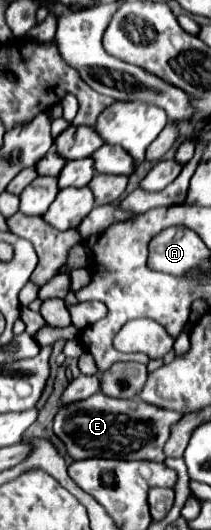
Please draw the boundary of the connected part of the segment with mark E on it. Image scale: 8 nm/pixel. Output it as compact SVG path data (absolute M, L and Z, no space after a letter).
M103 392L93 394L87 400L59 404L55 414L55 434L65 442L67 452L73 460L85 458L123 458L123 460L155 460L163 462L163 446L171 436L173 426L181 420L179 412L151 406L143 400L119 400L105 396Z

